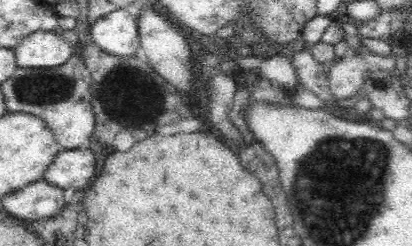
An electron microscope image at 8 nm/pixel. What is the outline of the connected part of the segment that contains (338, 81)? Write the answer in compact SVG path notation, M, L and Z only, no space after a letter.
M369 51L362 54L347 54L335 59L327 72L330 91L334 100L348 99L363 89L365 77L372 70L394 70L396 58L390 55L377 55Z

